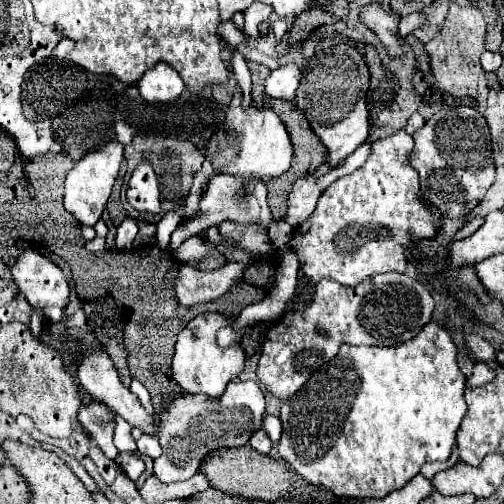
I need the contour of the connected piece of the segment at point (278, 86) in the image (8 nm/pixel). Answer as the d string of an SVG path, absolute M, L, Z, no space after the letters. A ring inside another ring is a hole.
M296 64L278 66L270 72L266 78L266 94L270 98L282 98L282 100L294 100L298 84L300 84L302 72Z

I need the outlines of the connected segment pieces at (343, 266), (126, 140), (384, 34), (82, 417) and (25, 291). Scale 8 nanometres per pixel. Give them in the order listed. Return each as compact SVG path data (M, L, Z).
M398 130L396 134L376 140L370 148L370 156L364 166L360 166L356 172L338 178L332 182L324 194L318 198L318 206L314 214L294 230L290 238L290 250L298 254L298 284L296 294L286 302L286 312L302 312L308 308L308 300L296 300L296 296L302 296L308 290L308 284L318 284L322 278L336 280L344 286L356 286L364 278L372 274L382 272L404 272L406 270L406 244L418 242L418 240L430 240L436 238L442 232L442 214L422 198L420 182L416 170L410 166L410 152L412 152L412 136L408 136L404 130Z
M118 122L118 124L116 124L116 140L122 142L124 146L132 142L134 134L135 130L131 126L128 126L126 122Z
M370 4L360 16L362 16L362 22L378 34L380 42L388 48L390 56L400 56L402 54L398 30L396 30L400 18L394 12L390 12L390 10L386 12L378 4Z
M102 402L82 404L78 410L78 422L82 424L90 438L96 441L104 454L112 460L119 454L113 441L114 417L115 413Z
M24 250L12 266L12 278L32 308L66 308L70 284L64 272L36 250Z

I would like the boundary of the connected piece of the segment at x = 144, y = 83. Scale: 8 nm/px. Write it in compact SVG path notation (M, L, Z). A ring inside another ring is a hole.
M160 62L140 78L138 90L146 102L174 102L182 94L184 84L172 66Z

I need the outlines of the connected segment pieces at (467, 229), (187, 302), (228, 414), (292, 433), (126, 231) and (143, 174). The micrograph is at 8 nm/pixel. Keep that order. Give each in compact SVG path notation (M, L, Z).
M476 216L476 218L472 218L468 224L464 224L464 228L456 234L456 238L468 238L468 236L472 236L480 226L484 224L484 218L480 218L480 216Z
M228 262L218 270L200 270L190 264L182 264L174 280L174 294L180 306L196 306L200 302L210 302L228 292L236 278L246 270L240 262Z
M230 382L220 398L208 398L204 394L170 394L170 400L162 402L162 410L156 414L160 422L160 446L162 456L154 460L154 474L162 482L178 482L192 478L204 458L222 448L244 446L250 436L262 428L264 418L264 394L256 382Z
M434 320L428 322L416 338L412 338L400 346L394 346L394 348L344 344L340 348L338 356L332 362L328 362L322 370L312 374L312 378L300 388L300 392L296 392L292 398L284 400L284 404L280 408L280 420L282 420L284 430L282 430L282 438L278 444L278 454L282 456L282 460L286 460L290 464L290 468L294 468L302 478L306 478L306 482L310 482L314 486L324 486L324 488L332 490L338 498L344 498L344 500L384 498L392 490L400 490L402 486L406 486L420 472L422 464L434 462L434 460L448 460L452 446L456 442L456 430L466 414L464 388L466 388L466 376L460 372L460 368L456 364L456 346L454 346L448 330L440 322L434 322Z
M124 218L122 224L116 228L116 248L128 250L138 234L138 220L136 218Z
M140 162L128 182L128 202L138 212L160 214L160 188L150 162Z

